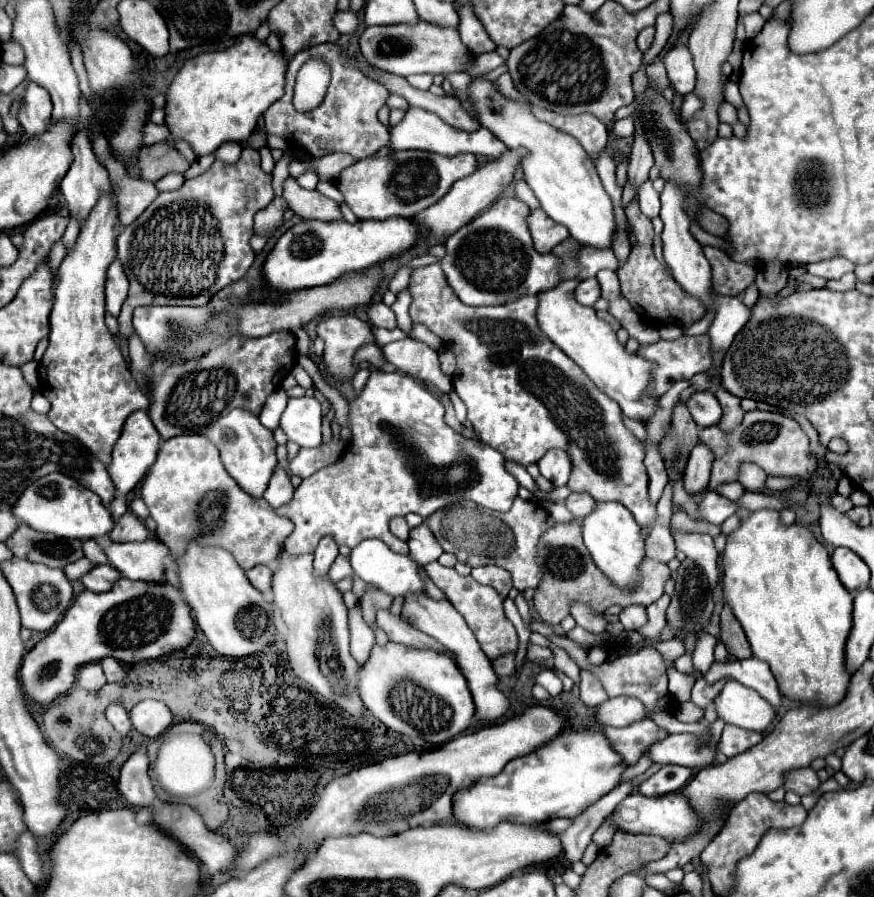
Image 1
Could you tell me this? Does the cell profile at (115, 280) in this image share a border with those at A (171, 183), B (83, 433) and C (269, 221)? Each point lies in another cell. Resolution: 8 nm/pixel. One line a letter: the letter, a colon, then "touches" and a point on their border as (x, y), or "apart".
A: apart
B: touches (105, 282)
C: apart

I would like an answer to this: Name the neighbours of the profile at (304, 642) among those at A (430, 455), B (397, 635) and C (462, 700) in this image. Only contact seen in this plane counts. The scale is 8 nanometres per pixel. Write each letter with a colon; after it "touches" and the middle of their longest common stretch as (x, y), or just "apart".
A: touches (298, 555)
B: apart
C: touches (361, 698)

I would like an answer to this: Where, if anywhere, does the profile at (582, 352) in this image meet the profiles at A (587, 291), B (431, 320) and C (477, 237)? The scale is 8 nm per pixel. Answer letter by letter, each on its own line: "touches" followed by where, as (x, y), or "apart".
A: touches (577, 300)
B: touches (572, 359)
C: touches (548, 288)

